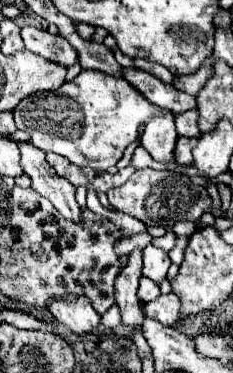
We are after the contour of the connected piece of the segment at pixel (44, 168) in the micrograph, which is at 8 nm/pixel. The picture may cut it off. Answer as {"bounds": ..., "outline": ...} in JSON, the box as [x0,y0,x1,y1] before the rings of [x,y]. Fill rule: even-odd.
{"bounds":[17,141,81,221],"outline":[[[17,141],[17,145],[21,151],[23,171],[33,181],[31,187],[47,197],[63,217],[67,217],[69,221],[79,221],[81,207],[75,199],[75,187],[67,179],[61,179],[55,169],[45,161],[45,151],[37,149],[29,141]]]}

